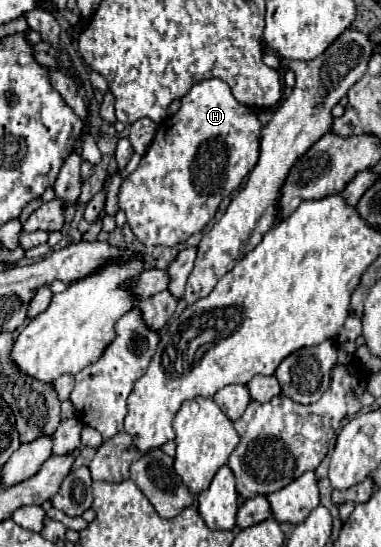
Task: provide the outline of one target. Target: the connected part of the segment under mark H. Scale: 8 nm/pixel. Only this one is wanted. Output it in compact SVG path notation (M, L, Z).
M210 78L194 84L182 98L180 110L158 124L146 156L120 186L118 206L124 210L126 224L132 228L138 242L144 246L176 246L200 232L214 218L222 198L236 190L242 178L256 166L260 152L260 130L262 124L258 116L232 96L230 86L224 80Z

